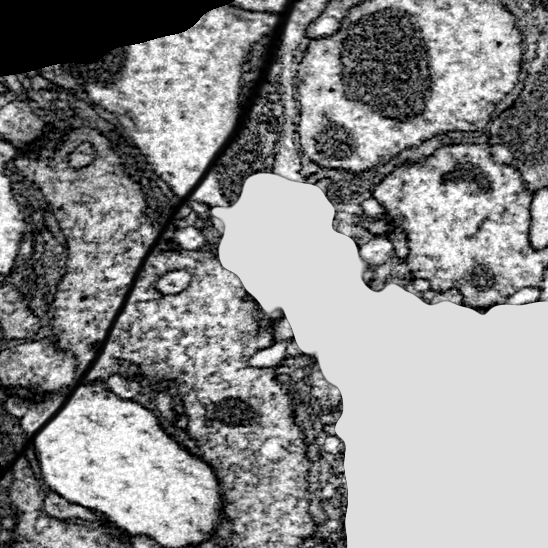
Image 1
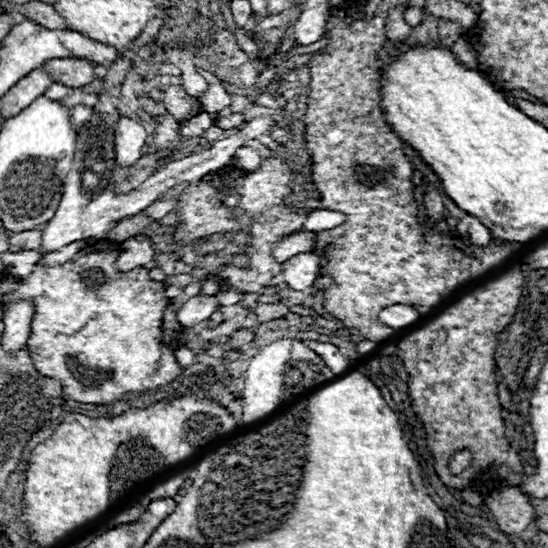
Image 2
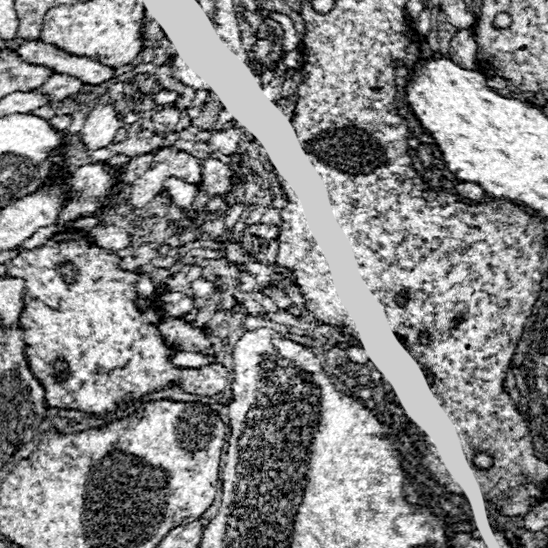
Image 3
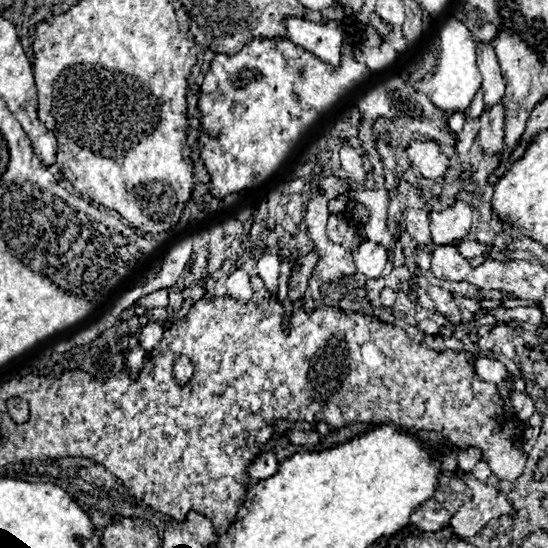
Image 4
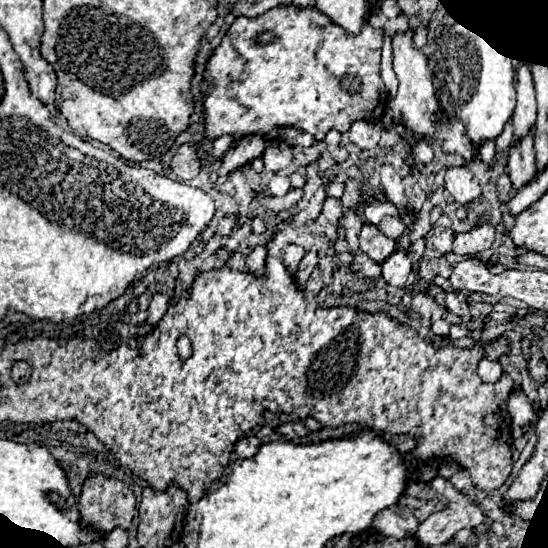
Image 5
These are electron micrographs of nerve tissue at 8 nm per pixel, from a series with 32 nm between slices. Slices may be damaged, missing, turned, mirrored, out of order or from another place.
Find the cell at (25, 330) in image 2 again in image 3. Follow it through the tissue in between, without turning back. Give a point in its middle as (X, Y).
(6, 293)

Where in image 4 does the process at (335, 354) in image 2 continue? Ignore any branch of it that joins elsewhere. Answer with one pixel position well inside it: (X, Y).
(159, 298)

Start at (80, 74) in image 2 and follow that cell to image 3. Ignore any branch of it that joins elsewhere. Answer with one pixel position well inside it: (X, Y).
(61, 87)

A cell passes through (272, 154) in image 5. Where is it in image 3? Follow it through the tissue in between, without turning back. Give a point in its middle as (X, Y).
(173, 305)

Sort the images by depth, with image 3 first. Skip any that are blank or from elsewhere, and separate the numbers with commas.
3, 5, 4, 1, 2

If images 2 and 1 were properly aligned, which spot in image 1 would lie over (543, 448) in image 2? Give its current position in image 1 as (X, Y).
(1, 185)

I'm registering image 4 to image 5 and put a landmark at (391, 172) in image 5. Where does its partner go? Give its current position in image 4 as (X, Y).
(352, 155)

